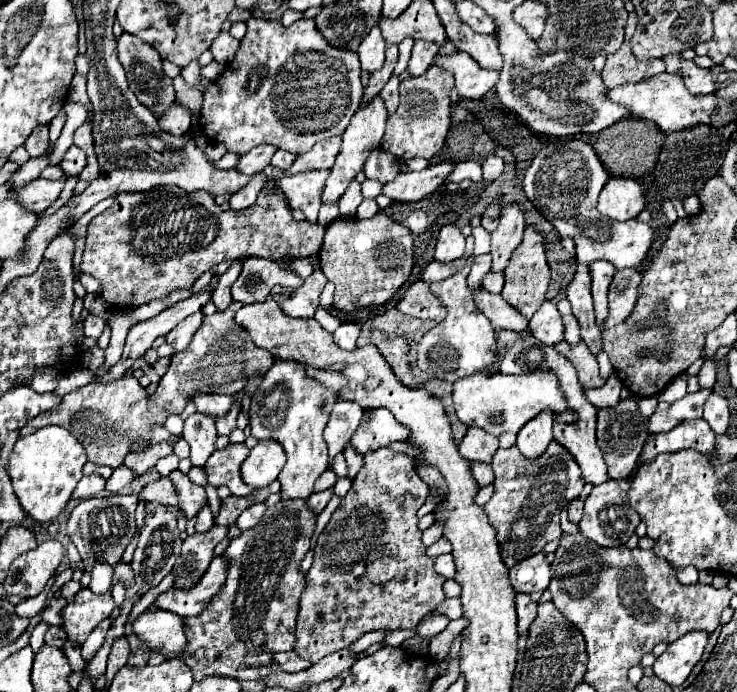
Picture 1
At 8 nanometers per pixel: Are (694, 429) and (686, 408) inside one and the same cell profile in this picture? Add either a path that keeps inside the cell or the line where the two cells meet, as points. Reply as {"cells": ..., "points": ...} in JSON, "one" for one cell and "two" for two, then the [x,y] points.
{"cells":"two","points":[[656,434],[669,432],[670,430],[672,430],[672,428],[675,428],[676,426],[678,426],[678,424],[684,423],[686,420],[703,419]]}

